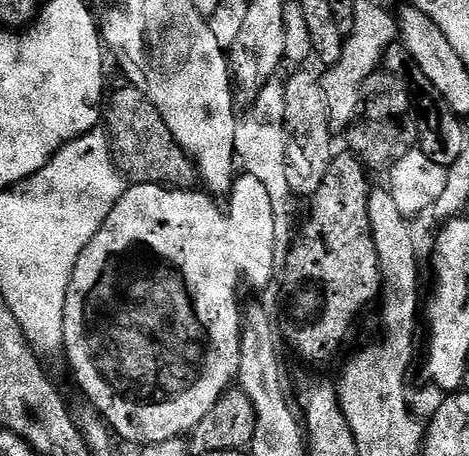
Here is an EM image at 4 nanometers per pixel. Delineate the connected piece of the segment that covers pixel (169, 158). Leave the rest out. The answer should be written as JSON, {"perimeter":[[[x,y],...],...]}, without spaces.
{"perimeter":[[[123,86],[106,100],[106,135],[112,146],[112,160],[125,181],[132,184],[157,184],[163,188],[192,190],[197,187],[196,163],[178,146],[170,126],[162,122],[162,114],[154,110],[154,102],[142,90]]]}

